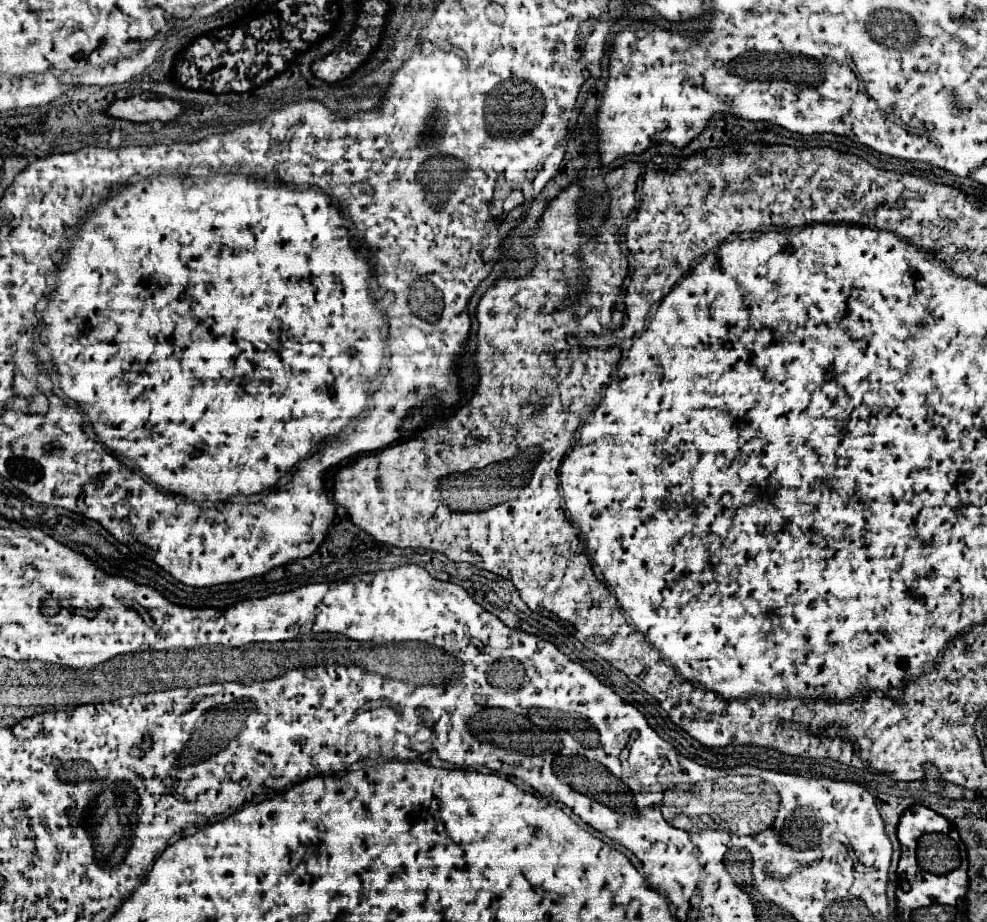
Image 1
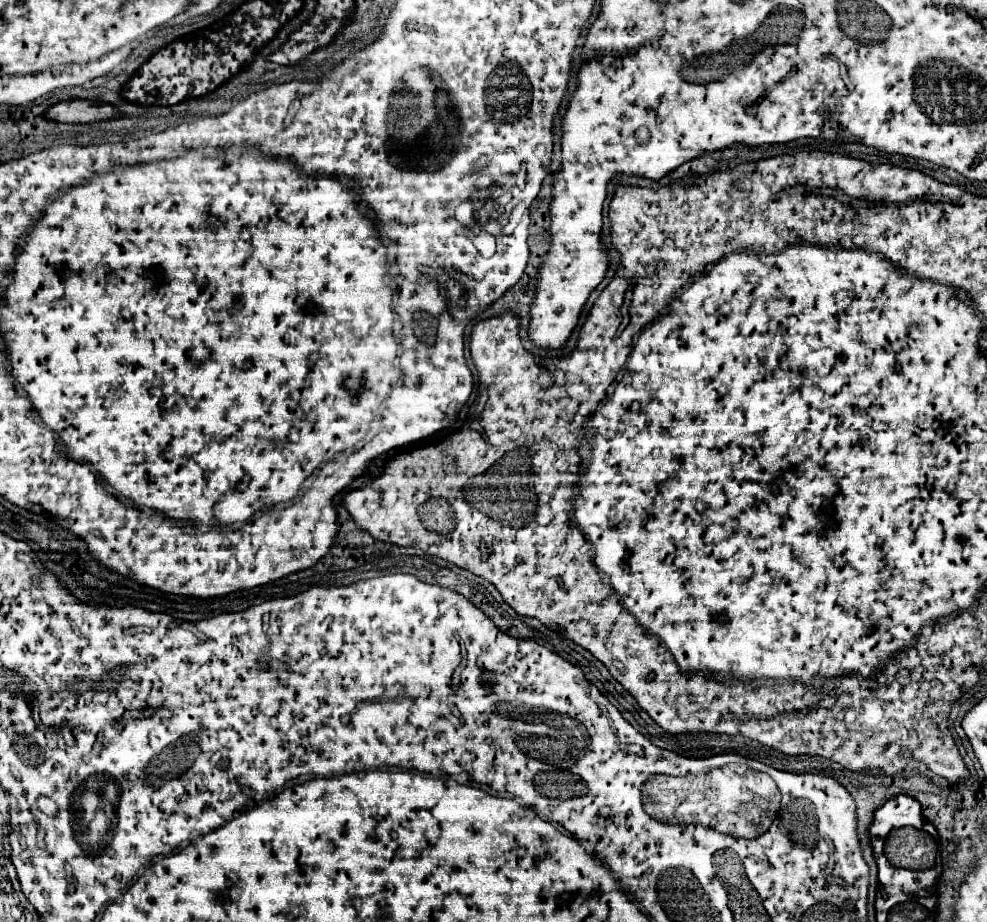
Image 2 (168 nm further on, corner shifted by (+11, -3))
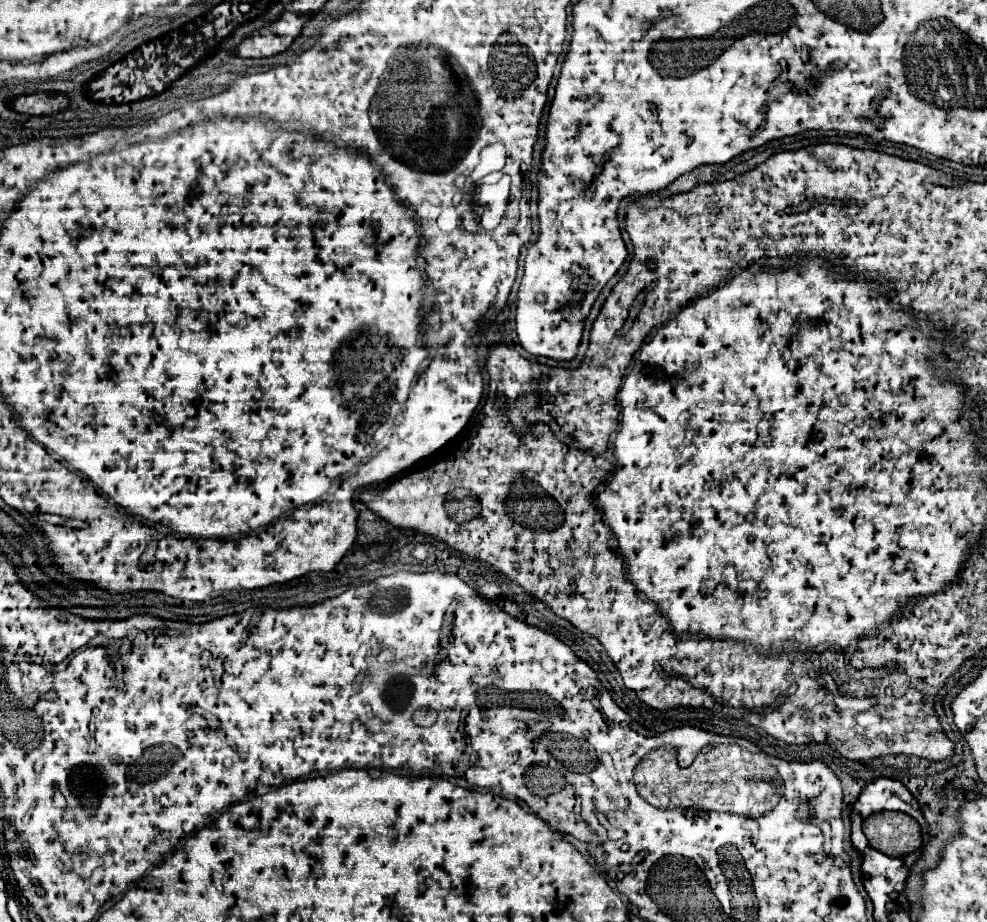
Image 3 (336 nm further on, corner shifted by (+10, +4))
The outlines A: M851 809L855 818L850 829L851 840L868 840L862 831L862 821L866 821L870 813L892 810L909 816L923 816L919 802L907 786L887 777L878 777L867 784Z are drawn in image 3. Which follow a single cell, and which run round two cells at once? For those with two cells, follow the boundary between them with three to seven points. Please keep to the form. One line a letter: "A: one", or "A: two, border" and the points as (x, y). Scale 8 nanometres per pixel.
A: one

